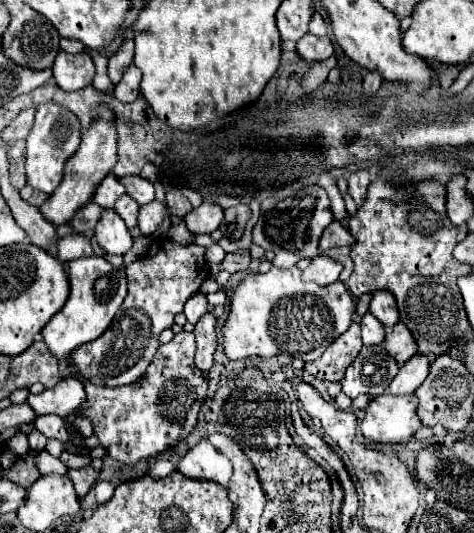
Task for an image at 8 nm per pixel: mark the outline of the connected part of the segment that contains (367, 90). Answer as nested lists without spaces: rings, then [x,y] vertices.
[[[368,72],[366,78],[364,78],[364,96],[366,96],[366,98],[372,98],[372,96],[378,92],[380,82],[382,82],[380,74],[376,74],[376,72]]]

